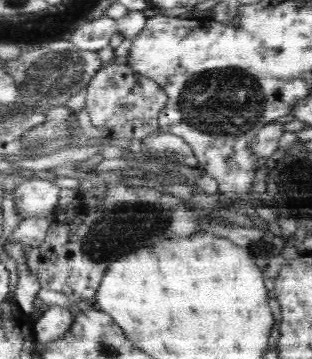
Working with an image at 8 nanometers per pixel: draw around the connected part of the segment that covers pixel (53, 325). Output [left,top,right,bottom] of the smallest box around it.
[34,305,71,343]

